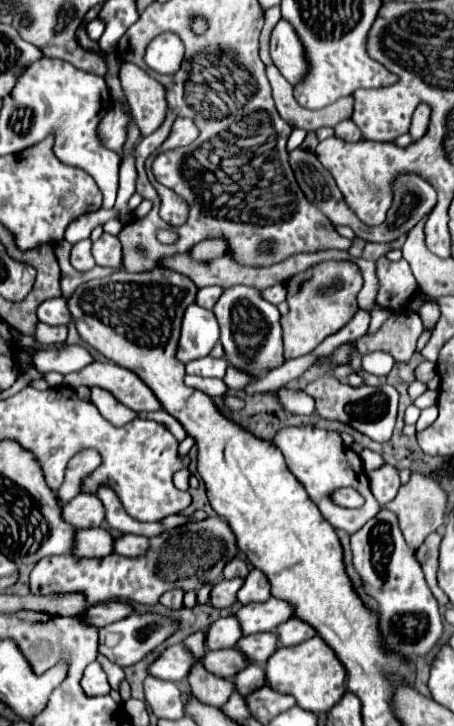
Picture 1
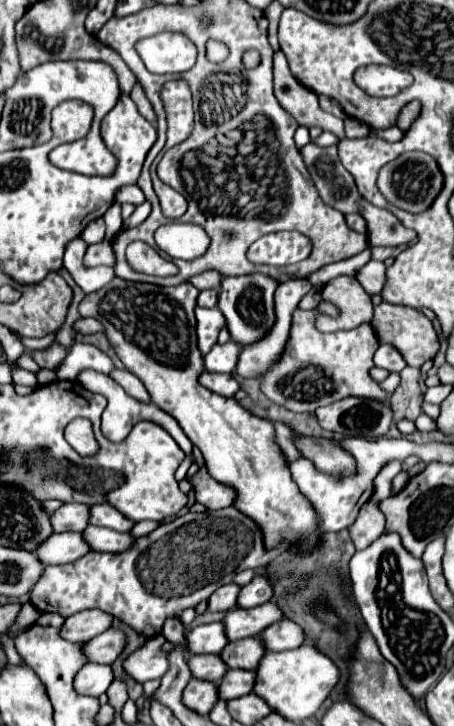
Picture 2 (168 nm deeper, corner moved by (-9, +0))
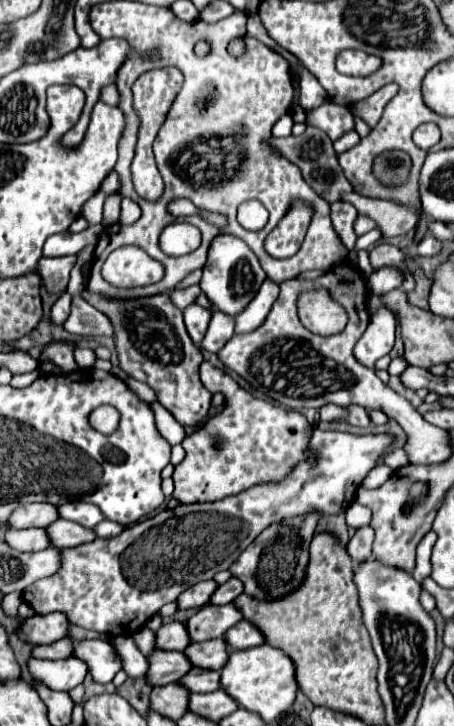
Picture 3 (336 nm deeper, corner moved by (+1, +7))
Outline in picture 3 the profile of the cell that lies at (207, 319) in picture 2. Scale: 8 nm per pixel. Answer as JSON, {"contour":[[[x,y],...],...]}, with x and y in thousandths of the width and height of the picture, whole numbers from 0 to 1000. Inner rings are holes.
{"contour":[[[425,419],[425,421],[412,421],[403,427],[403,435],[407,435],[407,449],[412,449],[412,457],[416,457],[421,468],[438,477],[443,466],[452,463],[452,455],[460,449],[465,430],[452,427],[452,424],[443,424],[438,419]]]}

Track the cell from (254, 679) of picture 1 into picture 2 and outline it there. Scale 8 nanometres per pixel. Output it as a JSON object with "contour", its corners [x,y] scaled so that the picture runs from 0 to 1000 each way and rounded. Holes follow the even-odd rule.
{"contour":[[[509,921],[500,924],[500,933],[478,944],[482,963],[522,963],[531,957],[544,957],[557,952],[562,941],[562,924],[540,924],[540,921]]]}

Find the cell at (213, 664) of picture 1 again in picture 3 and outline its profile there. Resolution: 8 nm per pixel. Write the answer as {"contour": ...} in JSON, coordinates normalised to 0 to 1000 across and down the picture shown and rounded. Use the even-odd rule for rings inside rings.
{"contour":[[[350,895],[328,906],[328,926],[319,939],[333,945],[363,945],[399,937],[425,920],[421,909],[390,895]]]}

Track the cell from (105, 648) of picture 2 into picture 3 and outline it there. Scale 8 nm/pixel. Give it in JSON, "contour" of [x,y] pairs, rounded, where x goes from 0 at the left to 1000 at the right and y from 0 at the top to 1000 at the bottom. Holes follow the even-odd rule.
{"contour":[[[148,876],[148,879],[134,879],[117,887],[104,887],[104,890],[77,890],[68,904],[77,906],[108,906],[108,909],[139,909],[139,906],[156,906],[161,904],[161,879]]]}

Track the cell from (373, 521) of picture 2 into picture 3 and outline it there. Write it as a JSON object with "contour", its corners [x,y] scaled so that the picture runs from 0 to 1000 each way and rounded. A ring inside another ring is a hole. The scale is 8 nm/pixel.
{"contour":[[[817,725],[791,727],[764,749],[764,760],[769,760],[773,771],[791,774],[791,771],[817,766],[817,747],[822,747],[822,727]]]}

